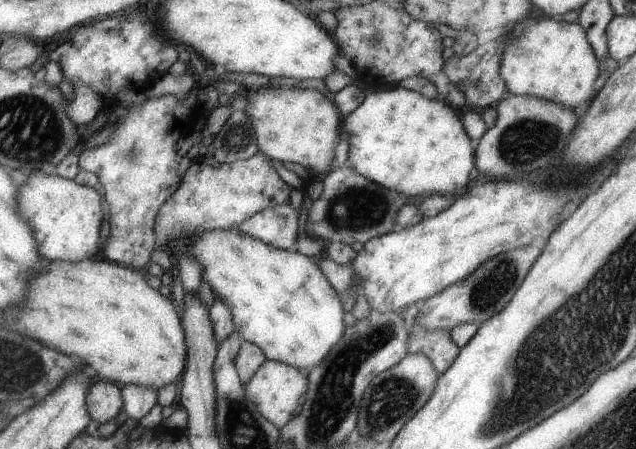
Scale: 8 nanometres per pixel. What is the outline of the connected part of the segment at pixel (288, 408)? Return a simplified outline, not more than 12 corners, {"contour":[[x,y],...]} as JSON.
{"contour":[[267,359],[247,380],[249,403],[280,430],[302,412],[307,378]]}

